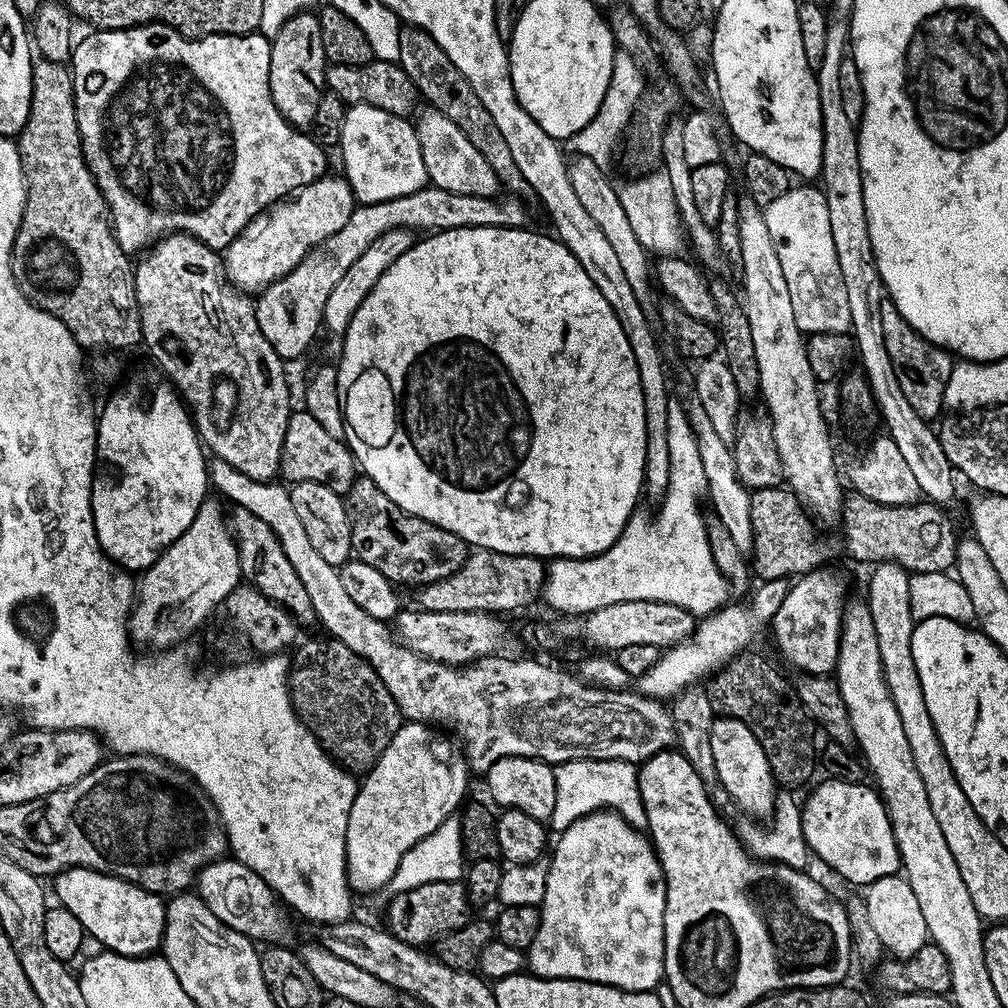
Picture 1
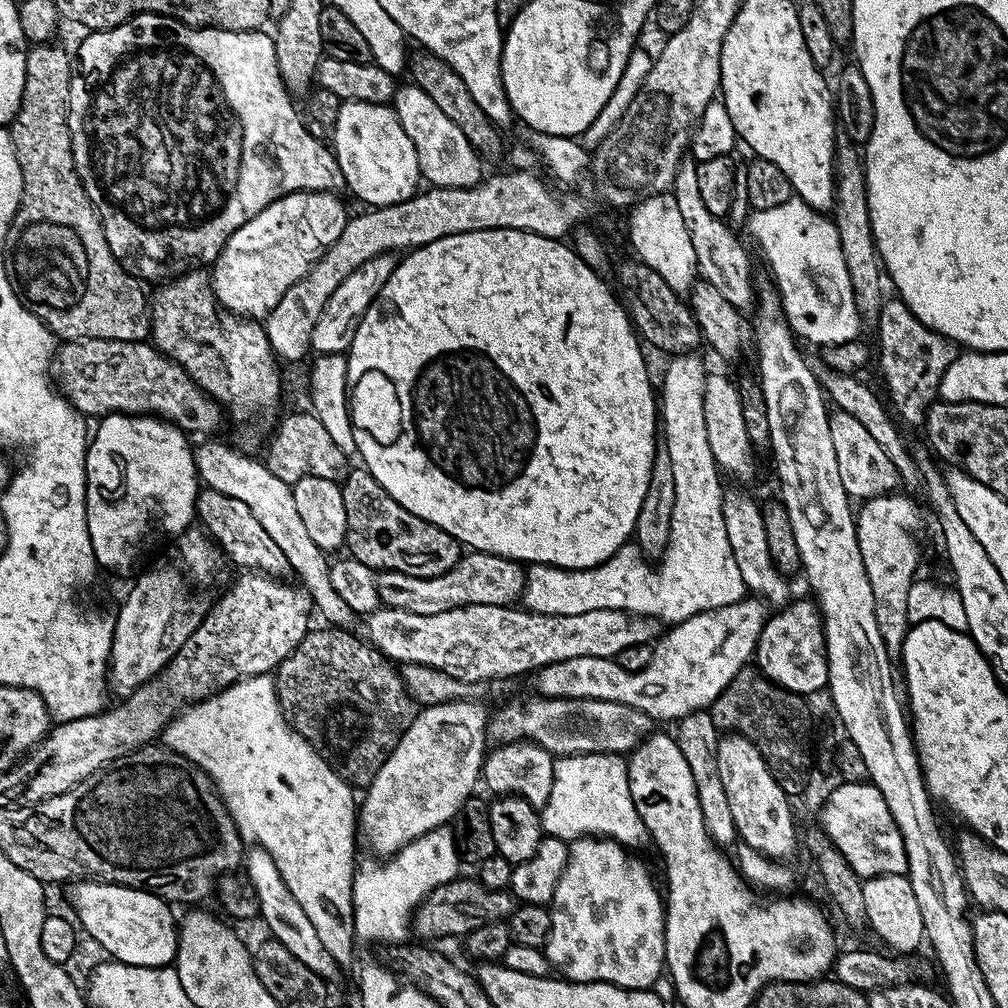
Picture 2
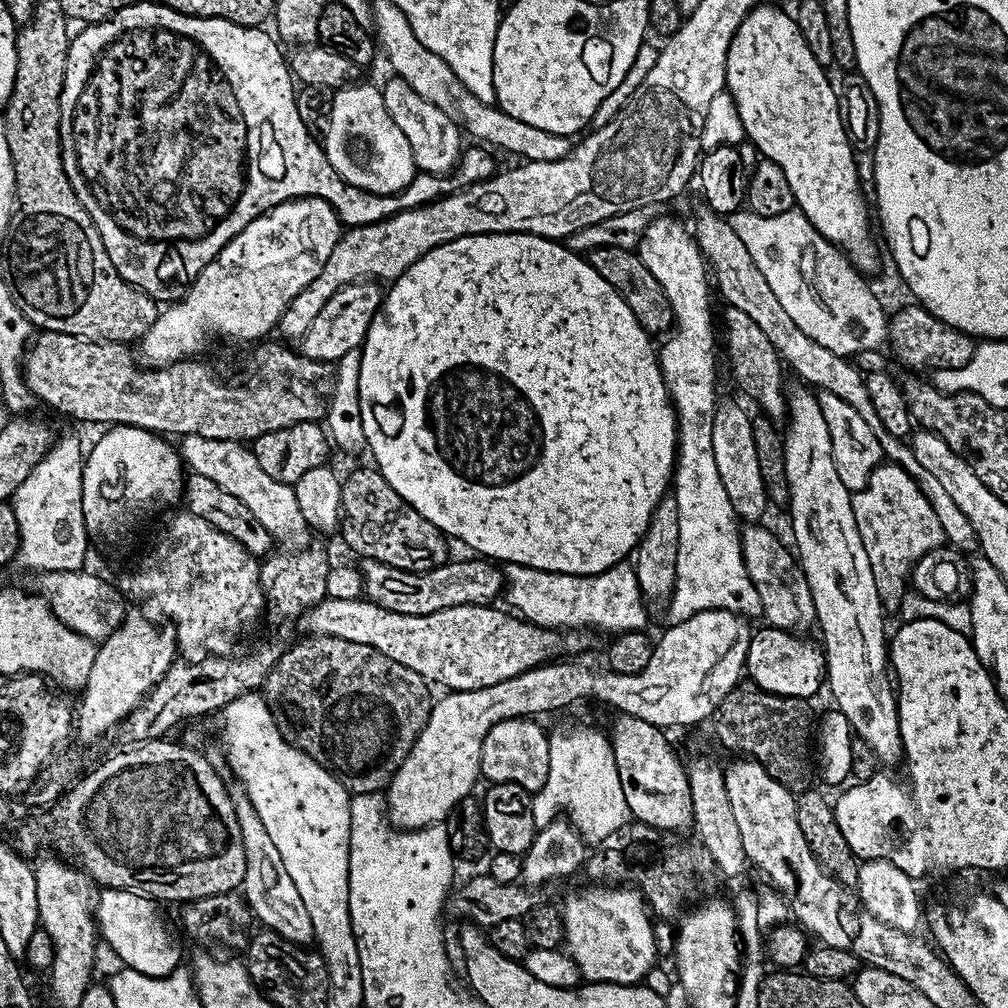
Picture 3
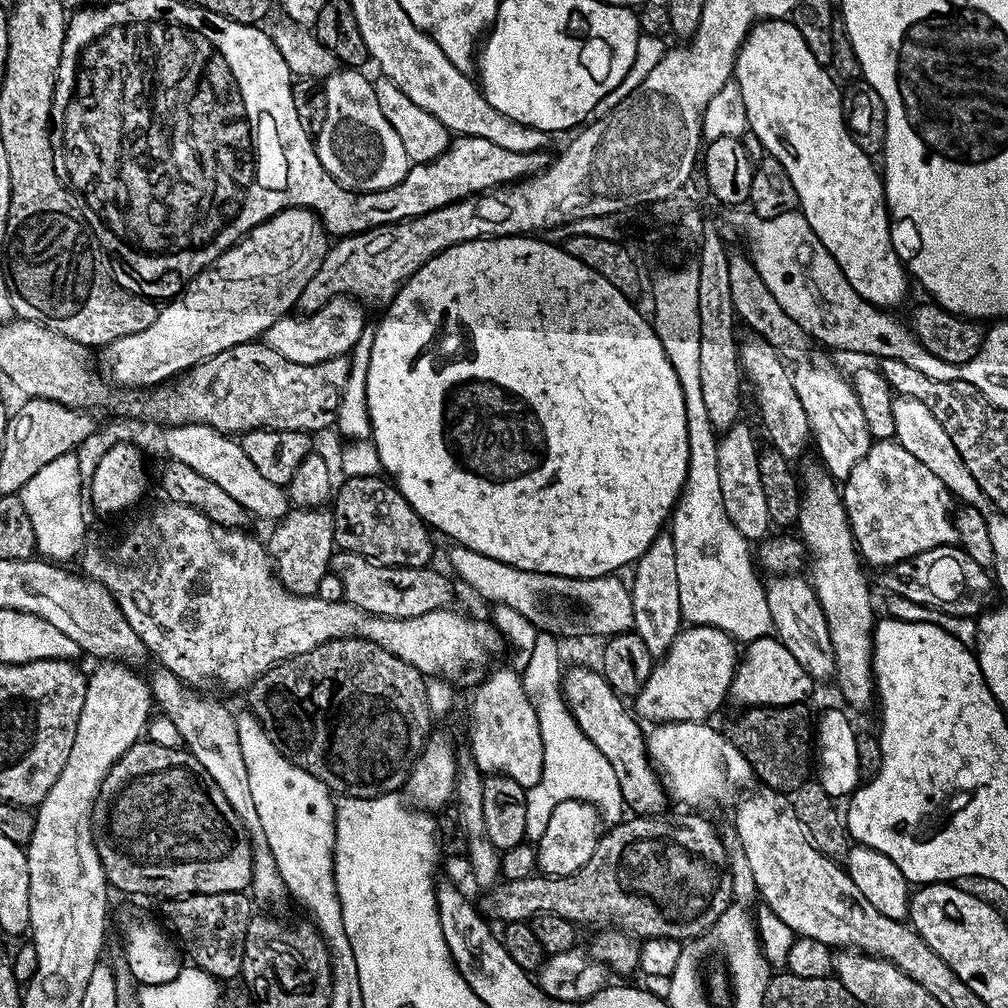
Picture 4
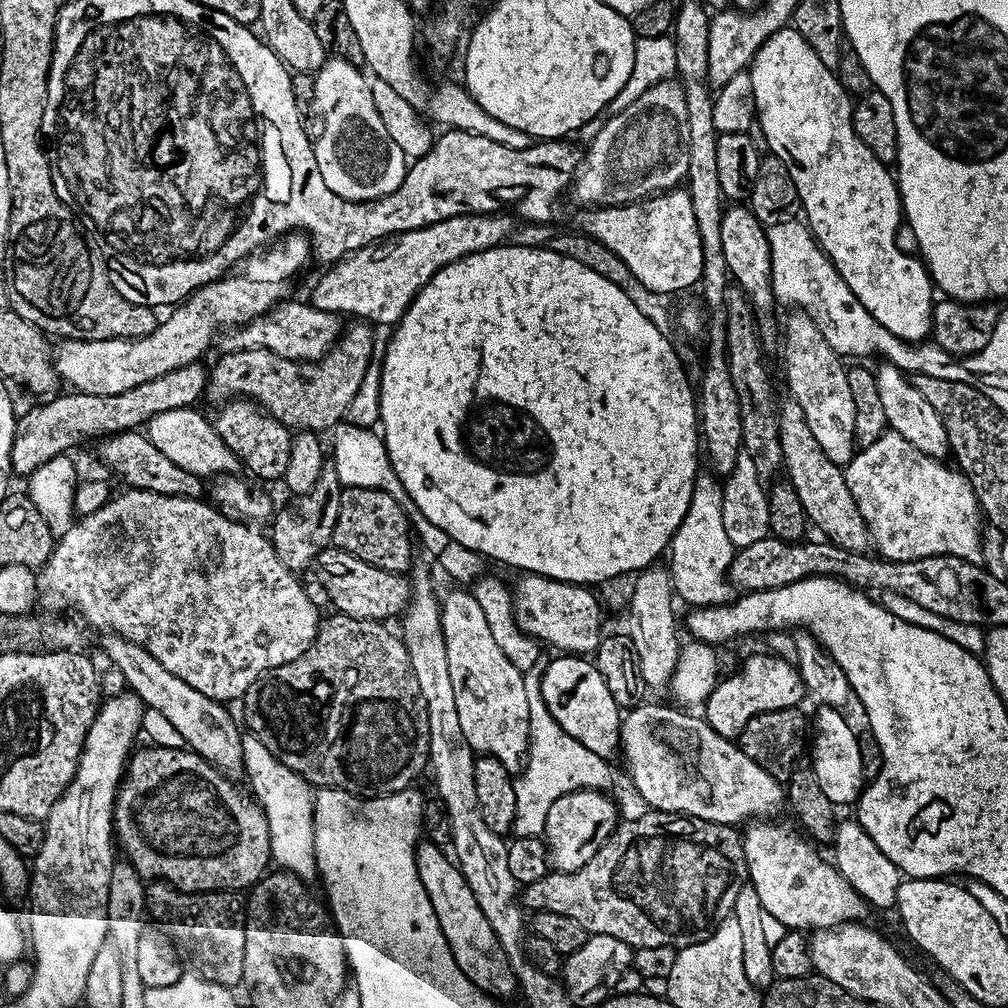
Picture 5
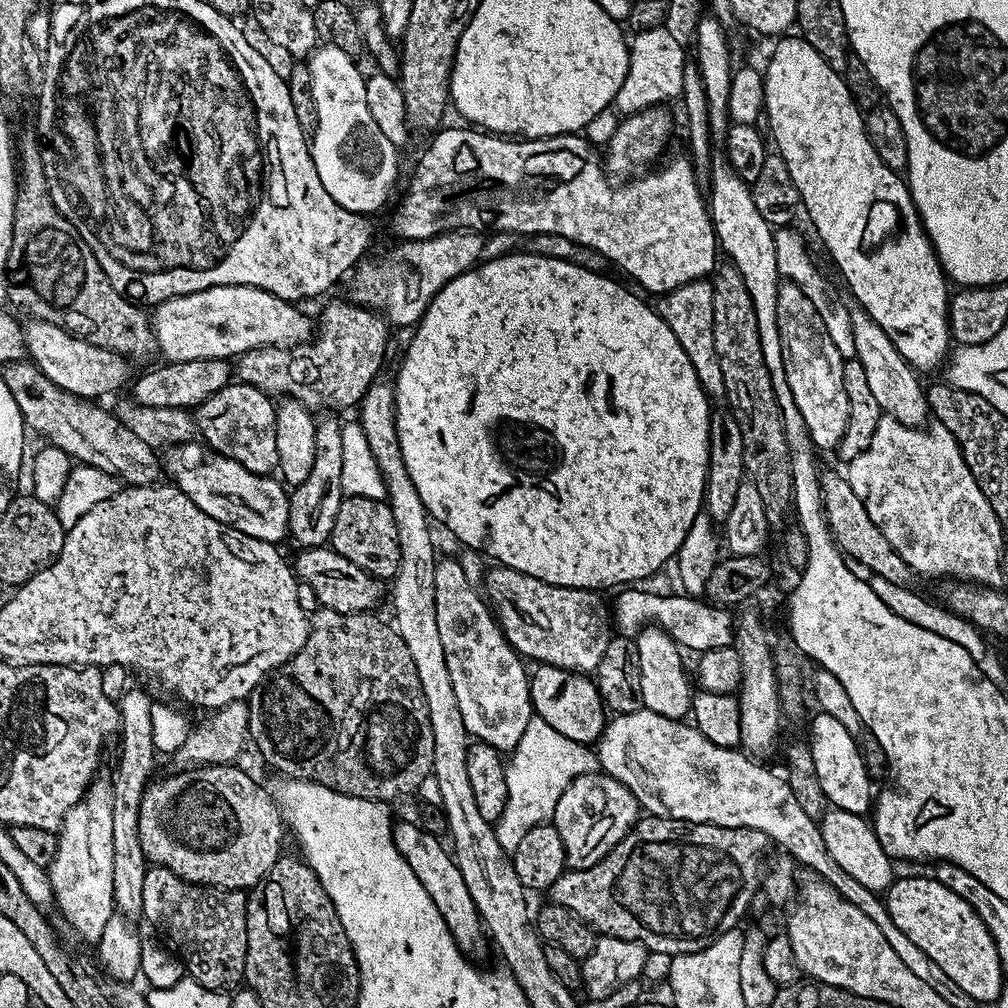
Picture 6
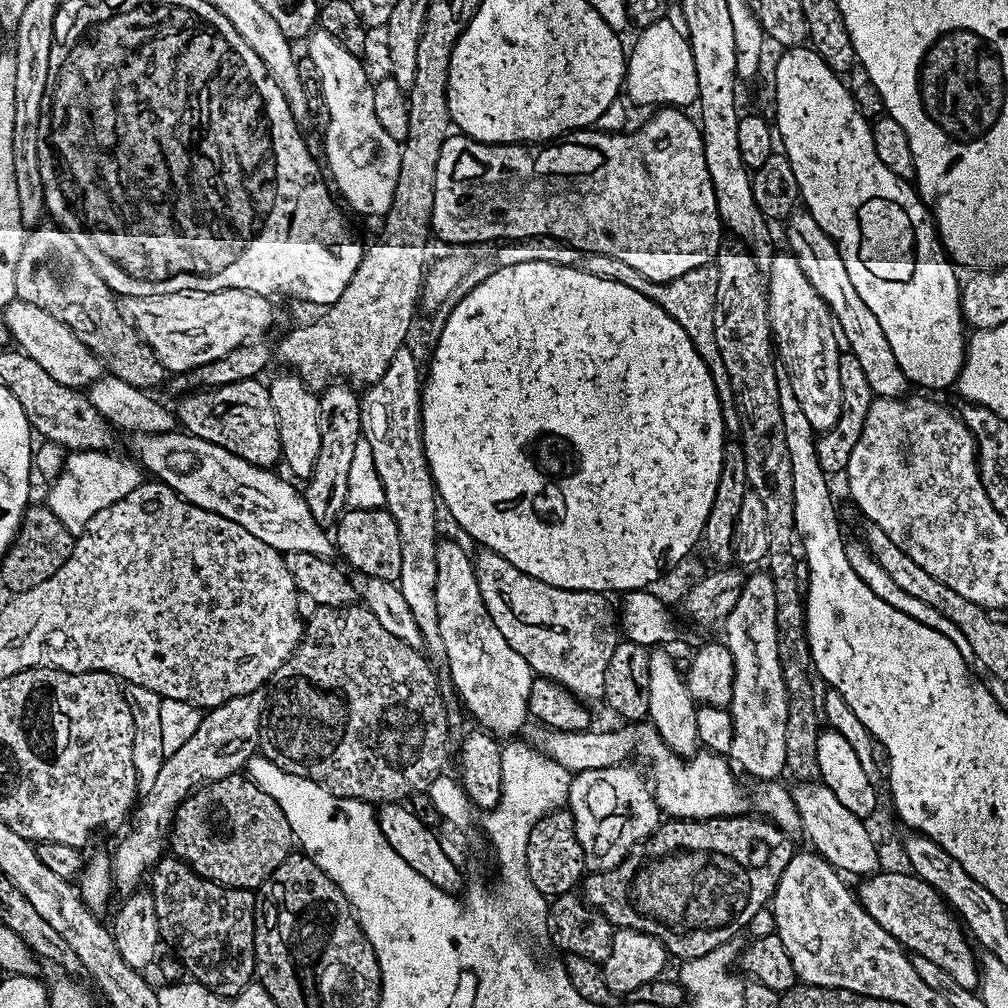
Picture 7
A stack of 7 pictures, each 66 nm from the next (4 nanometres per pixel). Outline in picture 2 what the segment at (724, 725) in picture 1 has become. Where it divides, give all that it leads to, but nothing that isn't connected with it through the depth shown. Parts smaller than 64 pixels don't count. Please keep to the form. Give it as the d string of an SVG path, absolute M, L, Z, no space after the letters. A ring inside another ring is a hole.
M724 734L718 742L718 774L722 777L722 787L726 789L726 798L730 801L730 814L734 814L734 826L736 835L741 841L745 840L747 847L754 852L760 852L763 856L773 860L783 861L783 856L788 856L798 846L798 832L796 836L796 824L792 821L792 808L790 797L784 793L782 786L770 774L762 754L745 736Z

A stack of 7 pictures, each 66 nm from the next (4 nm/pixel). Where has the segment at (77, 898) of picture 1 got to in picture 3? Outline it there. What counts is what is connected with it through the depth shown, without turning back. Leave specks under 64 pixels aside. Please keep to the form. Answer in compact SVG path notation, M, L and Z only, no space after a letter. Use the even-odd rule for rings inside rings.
M105 888L99 893L96 906L98 936L113 948L123 967L133 968L147 976L168 976L181 967L182 960L171 934L164 929L164 920L156 908L159 908L157 901L151 900L149 896Z

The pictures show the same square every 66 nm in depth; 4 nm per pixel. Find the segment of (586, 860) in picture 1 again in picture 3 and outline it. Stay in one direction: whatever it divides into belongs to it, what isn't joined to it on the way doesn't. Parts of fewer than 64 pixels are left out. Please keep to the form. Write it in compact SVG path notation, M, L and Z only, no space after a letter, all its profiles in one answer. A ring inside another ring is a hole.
M588 886L581 892L572 892L562 903L564 918L563 947L568 957L578 966L581 977L601 984L638 984L654 967L656 960L656 932L652 929L654 917L641 892L632 886Z

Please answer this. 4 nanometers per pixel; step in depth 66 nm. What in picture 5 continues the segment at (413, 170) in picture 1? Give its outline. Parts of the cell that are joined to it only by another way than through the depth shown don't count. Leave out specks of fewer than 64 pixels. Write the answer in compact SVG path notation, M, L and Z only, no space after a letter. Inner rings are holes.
M329 57L314 74L315 105L324 119L314 147L318 170L322 170L322 178L334 194L347 200L377 200L402 186L406 157L386 131L374 106L369 77L360 71L344 59Z

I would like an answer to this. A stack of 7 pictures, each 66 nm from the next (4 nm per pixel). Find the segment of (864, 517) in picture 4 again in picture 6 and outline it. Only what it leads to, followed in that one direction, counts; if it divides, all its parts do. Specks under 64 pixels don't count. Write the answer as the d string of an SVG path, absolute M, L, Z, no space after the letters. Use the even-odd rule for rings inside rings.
M881 415L870 444L866 447L866 450L863 450L862 454L858 454L856 458L846 464L846 470L848 470L848 472L846 471L846 478L850 482L854 494L858 494L858 498L862 498L862 506L866 506L866 514L870 514L870 522L874 522L874 526L878 526L878 530L882 530L882 534L886 534L890 546L894 546L894 550L898 554L902 554L902 558L906 558L906 562L912 567L913 573L920 575L921 572L924 576L934 576L938 572L948 572L944 574L962 573L963 579L985 584L988 588L1000 588L1005 583L1003 562L1006 559L1006 553L1004 553L1006 530L998 522L986 494L982 494L982 490L978 486L974 474L970 474L970 466L966 466L962 450L954 438L954 434L950 434L950 430L946 430L946 426L942 426L939 422L932 422L927 427L917 426L911 428L902 422L898 422L892 416Z

